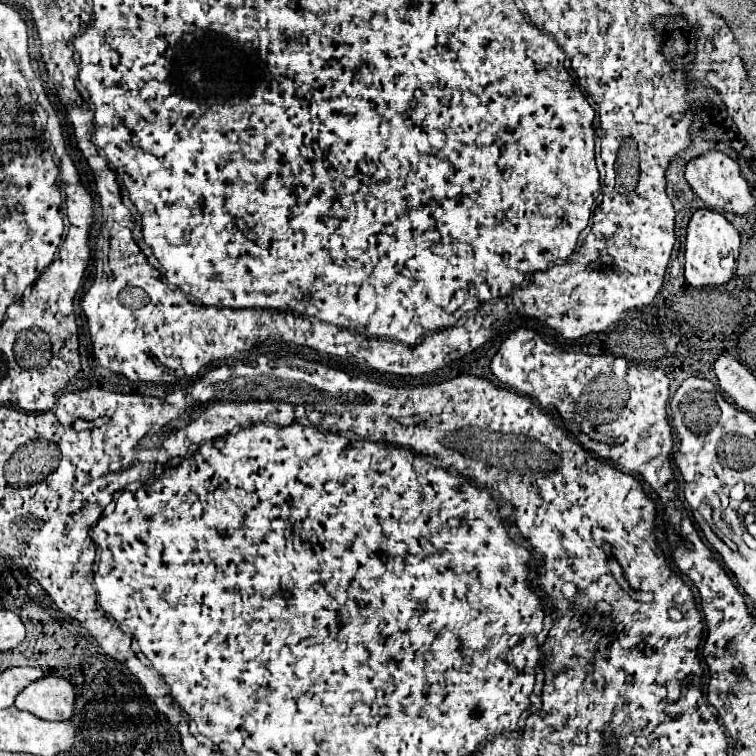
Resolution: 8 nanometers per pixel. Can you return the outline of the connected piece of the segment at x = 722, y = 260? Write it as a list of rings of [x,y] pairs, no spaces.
[[[697,210],[691,216],[685,244],[685,278],[695,288],[719,286],[735,276],[735,262],[739,256],[739,232],[719,212]]]

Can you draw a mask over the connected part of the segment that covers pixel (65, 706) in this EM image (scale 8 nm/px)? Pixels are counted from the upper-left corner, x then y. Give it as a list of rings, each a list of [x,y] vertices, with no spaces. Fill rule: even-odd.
[[[43,676],[41,680],[35,680],[23,688],[15,700],[15,706],[41,720],[59,722],[71,718],[73,700],[75,690],[71,682],[59,676]]]

